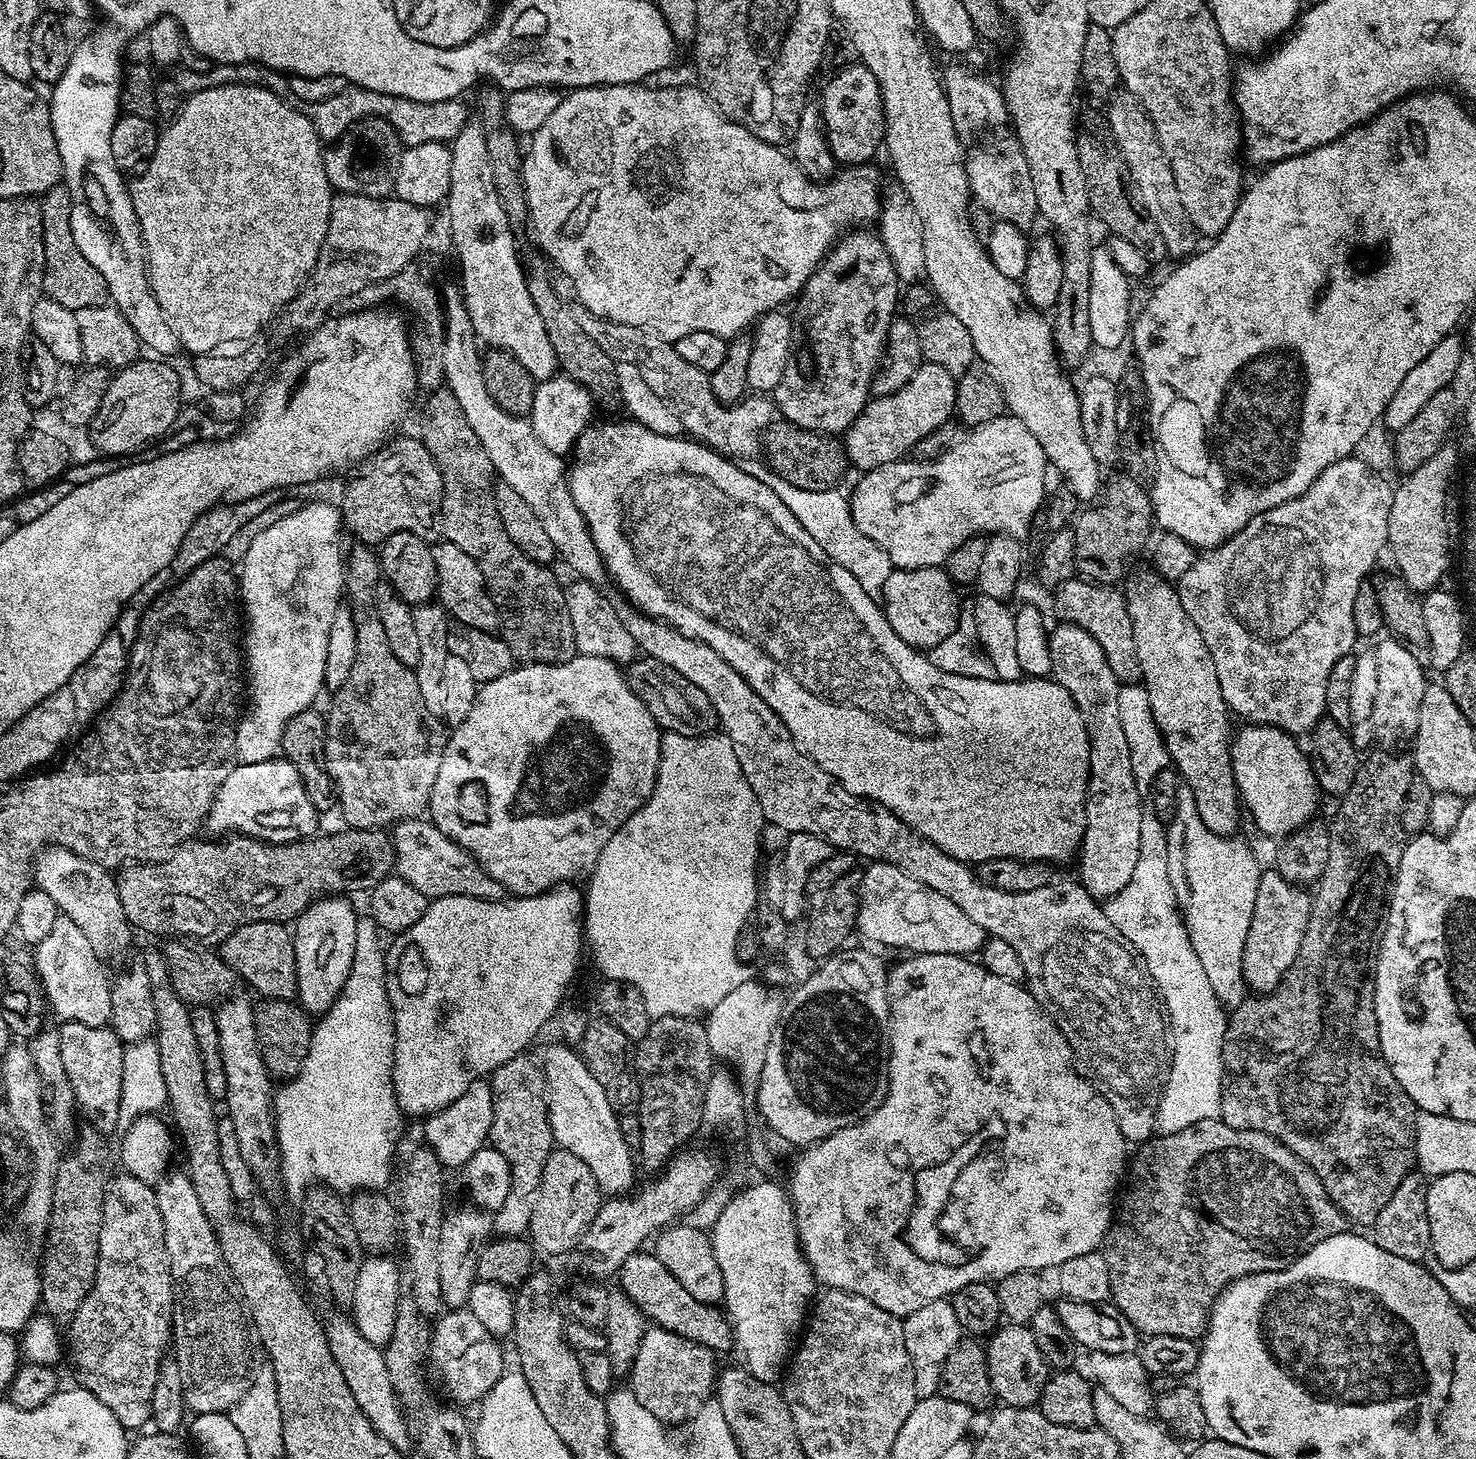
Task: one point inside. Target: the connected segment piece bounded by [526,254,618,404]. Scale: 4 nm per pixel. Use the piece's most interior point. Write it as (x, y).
(577, 355)

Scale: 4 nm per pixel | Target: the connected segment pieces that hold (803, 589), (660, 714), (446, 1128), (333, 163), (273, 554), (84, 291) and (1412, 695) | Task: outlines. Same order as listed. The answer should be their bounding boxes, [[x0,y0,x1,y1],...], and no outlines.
[[566,418,1088,862],[626,655,717,736],[423,1078,494,1170],[324,117,402,199],[236,506,346,764],[40,182,110,308],[1373,638,1426,746]]

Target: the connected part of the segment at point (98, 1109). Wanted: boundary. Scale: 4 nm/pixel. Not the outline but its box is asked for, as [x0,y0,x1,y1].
[58,1021,124,1134]

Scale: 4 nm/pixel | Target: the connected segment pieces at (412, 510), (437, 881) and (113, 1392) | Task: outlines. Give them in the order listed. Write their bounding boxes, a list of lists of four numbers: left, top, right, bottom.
[[345,434,444,546],[390,817,506,900],[66,1174,174,1430]]

